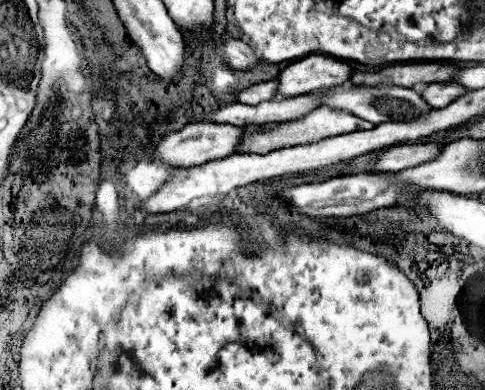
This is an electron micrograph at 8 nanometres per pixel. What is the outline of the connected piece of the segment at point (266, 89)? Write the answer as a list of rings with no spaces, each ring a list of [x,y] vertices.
[[[276,79],[274,81],[266,81],[266,83],[256,83],[240,93],[236,93],[236,101],[240,103],[248,103],[248,105],[256,105],[260,101],[270,101],[276,97]]]

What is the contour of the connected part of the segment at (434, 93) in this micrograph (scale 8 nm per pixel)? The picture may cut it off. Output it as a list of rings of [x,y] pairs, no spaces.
[[[448,81],[448,83],[430,83],[430,85],[426,85],[426,89],[420,95],[430,107],[440,109],[464,93],[466,93],[466,89]]]

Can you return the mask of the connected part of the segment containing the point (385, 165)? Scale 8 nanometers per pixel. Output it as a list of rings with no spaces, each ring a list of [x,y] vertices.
[[[400,143],[392,145],[370,161],[372,171],[402,171],[406,167],[420,165],[440,155],[440,147],[434,143]]]

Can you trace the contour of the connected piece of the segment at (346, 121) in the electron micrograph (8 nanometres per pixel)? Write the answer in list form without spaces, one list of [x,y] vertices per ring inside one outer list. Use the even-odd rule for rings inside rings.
[[[318,107],[312,113],[306,113],[304,117],[292,119],[292,121],[266,123],[262,127],[246,127],[244,133],[242,133],[240,145],[238,145],[238,153],[268,153],[268,151],[274,151],[274,149],[292,147],[292,145],[300,145],[300,143],[312,143],[312,141],[320,141],[324,137],[352,133],[352,131],[360,131],[360,129],[372,129],[372,127],[374,125],[370,121],[364,121],[356,115],[336,111],[336,109],[328,109],[328,107]]]

